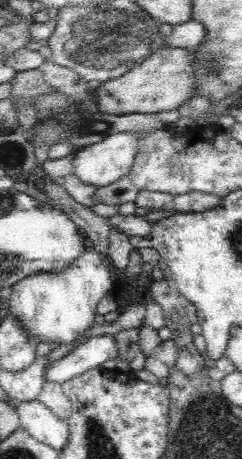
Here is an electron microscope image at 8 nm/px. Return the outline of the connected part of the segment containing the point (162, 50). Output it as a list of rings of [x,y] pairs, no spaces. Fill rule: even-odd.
[[[160,45],[158,51],[150,55],[138,64],[138,67],[130,68],[124,75],[116,79],[109,79],[106,83],[95,89],[96,104],[102,113],[125,116],[130,114],[156,114],[160,111],[178,109],[184,102],[190,100],[190,91],[194,91],[194,52],[191,48],[177,48]]]

